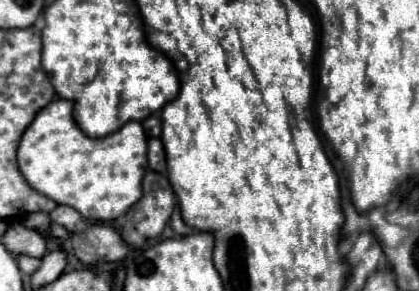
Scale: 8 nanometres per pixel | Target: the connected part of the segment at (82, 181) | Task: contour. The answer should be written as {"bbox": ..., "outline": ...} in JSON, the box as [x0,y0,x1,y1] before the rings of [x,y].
{"bbox":[16,99,148,221],"outline":[[[54,99],[36,113],[36,117],[26,127],[18,143],[18,153],[16,153],[18,169],[34,191],[54,199],[58,205],[68,205],[80,211],[80,215],[90,221],[114,221],[120,215],[124,215],[136,203],[136,199],[140,199],[140,183],[148,169],[146,133],[138,121],[130,121],[108,137],[92,139],[84,135],[80,127],[74,123],[72,109],[74,109],[72,101]]]}

